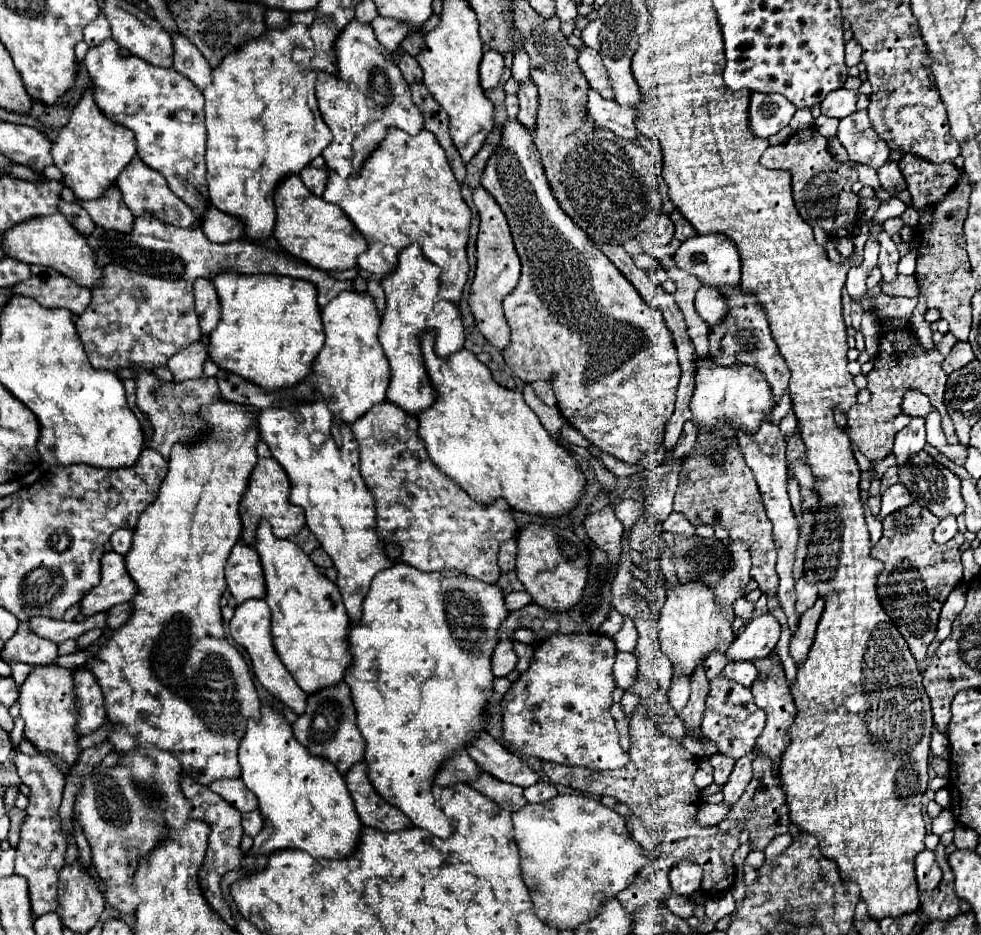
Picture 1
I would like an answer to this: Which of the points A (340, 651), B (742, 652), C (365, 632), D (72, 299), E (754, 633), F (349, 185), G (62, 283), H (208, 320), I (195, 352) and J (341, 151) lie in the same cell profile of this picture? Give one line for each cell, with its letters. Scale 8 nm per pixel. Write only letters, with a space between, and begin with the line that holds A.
A
B E
C
D G
F
H
I
J

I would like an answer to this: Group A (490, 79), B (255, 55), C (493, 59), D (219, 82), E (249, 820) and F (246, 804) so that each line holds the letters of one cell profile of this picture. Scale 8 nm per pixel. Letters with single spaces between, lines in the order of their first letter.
A C
B D
E
F

